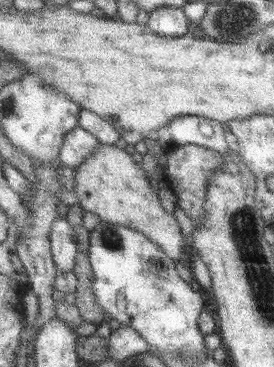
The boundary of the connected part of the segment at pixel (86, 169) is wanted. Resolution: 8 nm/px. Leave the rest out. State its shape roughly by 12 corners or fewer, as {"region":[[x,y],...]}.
{"region":[[105,144],[76,170],[81,206],[182,260],[181,228],[144,168]]}

